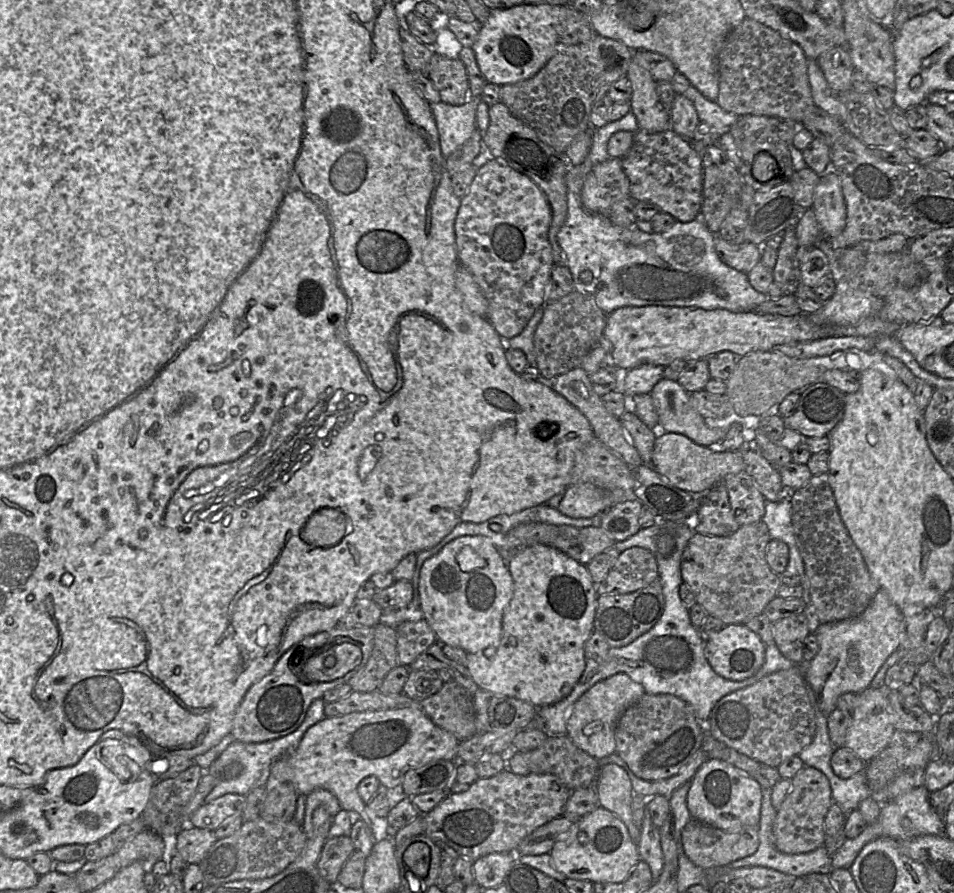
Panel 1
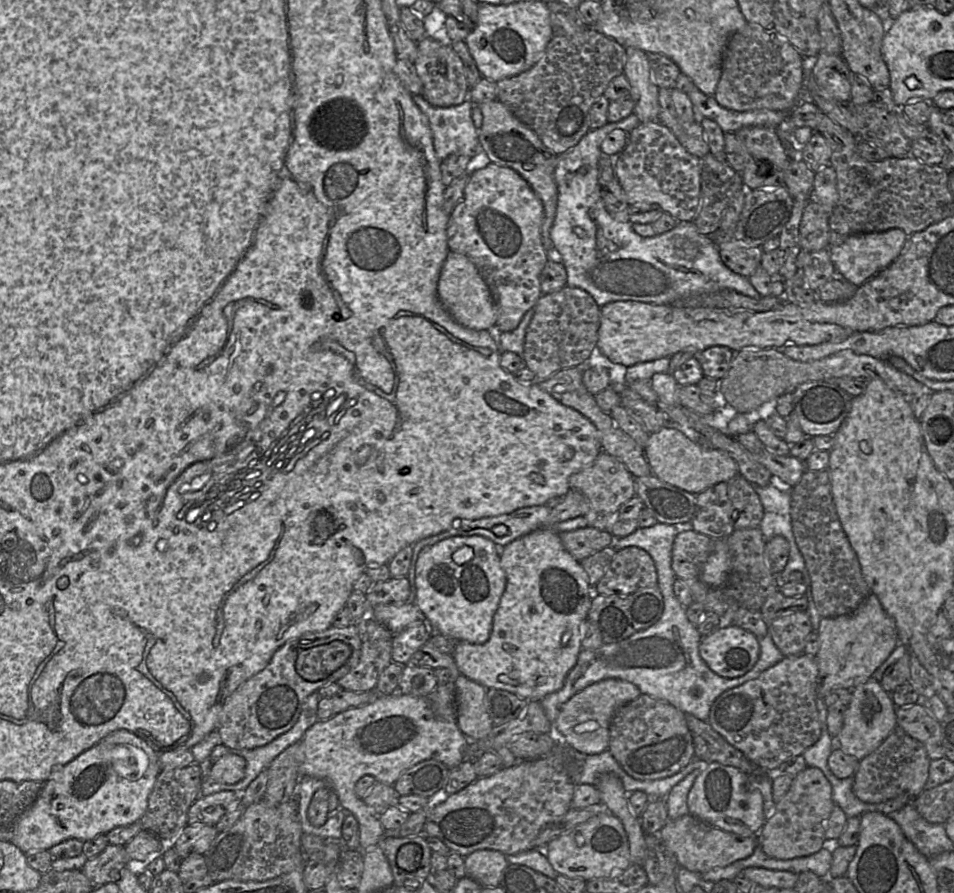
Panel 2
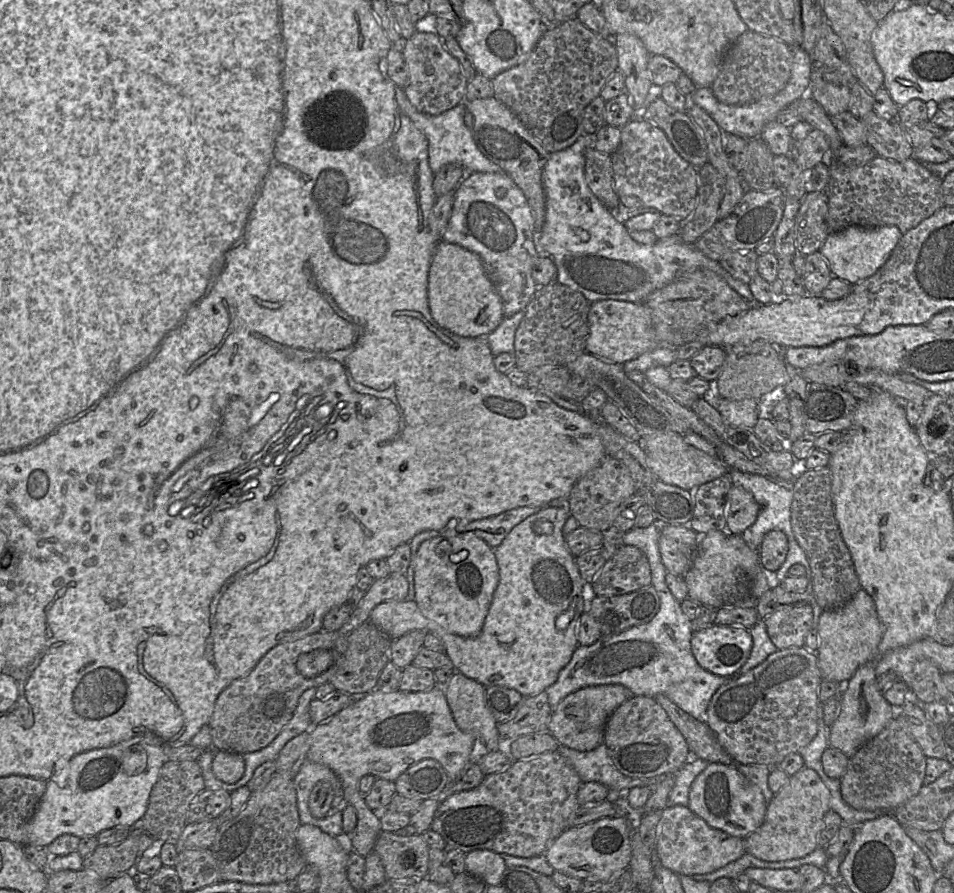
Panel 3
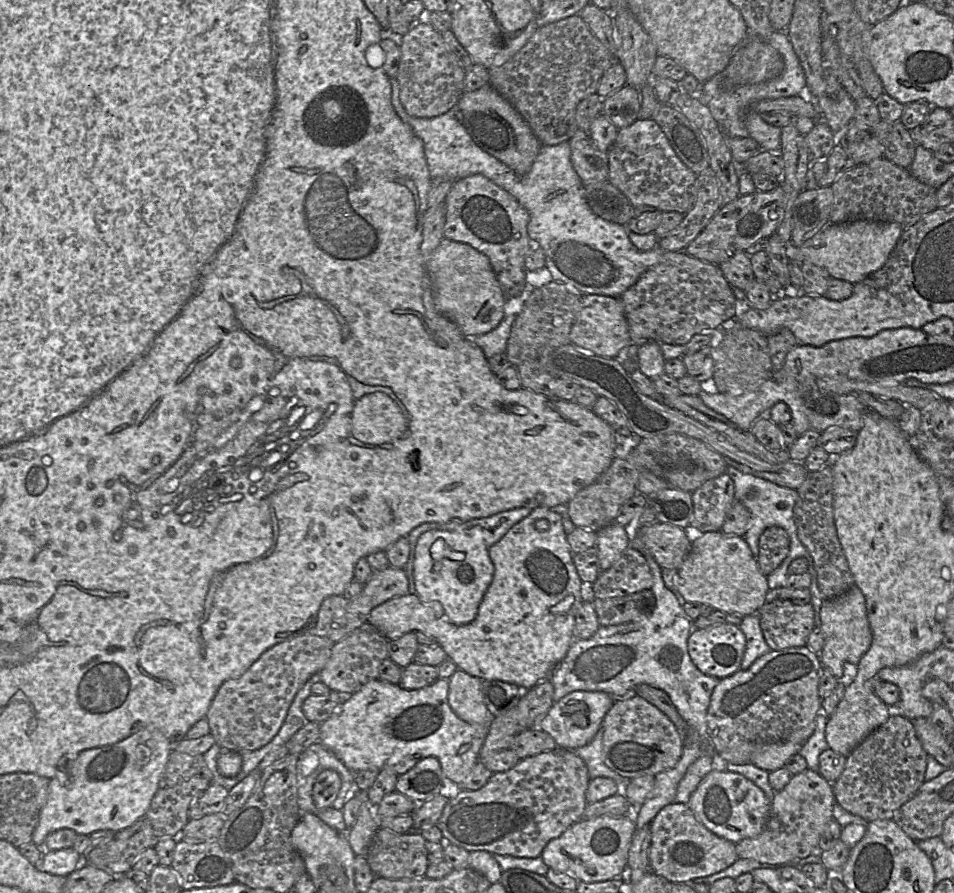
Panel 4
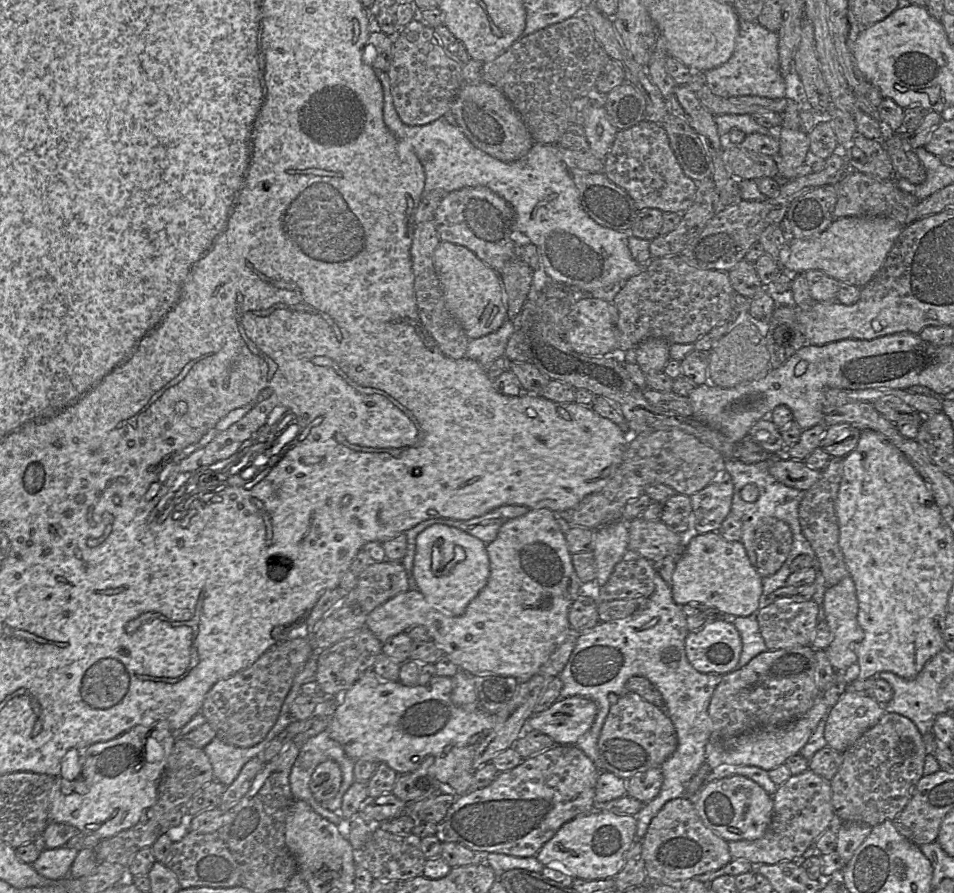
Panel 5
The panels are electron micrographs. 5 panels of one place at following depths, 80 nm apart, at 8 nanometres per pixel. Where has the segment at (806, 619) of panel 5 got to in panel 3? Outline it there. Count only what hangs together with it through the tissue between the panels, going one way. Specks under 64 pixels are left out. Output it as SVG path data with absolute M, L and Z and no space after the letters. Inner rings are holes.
M807 604L802 607L780 609L763 619L769 639L778 650L803 647L812 629L813 611Z

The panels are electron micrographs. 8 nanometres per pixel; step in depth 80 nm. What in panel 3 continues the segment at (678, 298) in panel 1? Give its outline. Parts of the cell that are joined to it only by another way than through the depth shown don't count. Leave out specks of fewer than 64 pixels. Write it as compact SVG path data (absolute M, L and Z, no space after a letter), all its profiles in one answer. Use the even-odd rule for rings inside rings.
M595 134L581 135L571 146L550 153L543 168L542 184L545 194L545 221L538 236L541 249L557 267L556 282L582 293L590 302L599 300L623 300L643 303L654 291L663 288L685 273L697 269L707 269L723 278L726 283L751 305L757 304L749 285L733 278L719 261L708 258L694 244L685 243L677 234L657 239L653 244L645 245L634 241L625 227L617 221L612 212L605 208L593 194L585 179L585 151L593 148Z

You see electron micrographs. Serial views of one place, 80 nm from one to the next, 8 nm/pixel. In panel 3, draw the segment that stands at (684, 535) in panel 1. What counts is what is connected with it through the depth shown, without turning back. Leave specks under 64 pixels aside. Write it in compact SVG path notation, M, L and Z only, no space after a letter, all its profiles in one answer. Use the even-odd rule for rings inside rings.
M654 521L646 528L634 527L622 537L623 545L635 546L647 557L651 570L651 585L660 599L659 611L648 623L633 626L616 635L602 635L589 646L578 645L569 663L559 672L557 680L545 690L552 711L568 694L581 688L621 684L628 688L633 696L654 698L657 694L663 694L681 710L706 723L707 708L714 693L729 679L745 674L778 650L769 639L763 620L759 619L749 629L753 640L749 658L734 675L718 676L704 670L697 663L691 650L693 623L685 616L681 603L674 598L665 582L668 571L659 552L663 525L666 524Z

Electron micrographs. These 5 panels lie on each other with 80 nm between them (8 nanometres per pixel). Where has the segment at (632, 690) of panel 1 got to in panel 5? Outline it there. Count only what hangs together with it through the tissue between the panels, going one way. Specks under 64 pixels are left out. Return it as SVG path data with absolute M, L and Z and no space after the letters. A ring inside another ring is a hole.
M571 696L558 699L548 709L531 715L526 723L529 729L539 730L550 736L555 744L573 745L591 728L596 714L597 705L594 701L581 696Z

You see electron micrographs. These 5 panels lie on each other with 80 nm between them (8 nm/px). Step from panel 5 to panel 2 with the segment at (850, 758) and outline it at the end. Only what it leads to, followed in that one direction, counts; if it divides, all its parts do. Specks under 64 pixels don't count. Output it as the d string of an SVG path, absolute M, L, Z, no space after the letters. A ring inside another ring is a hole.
M896 726L874 752L859 761L853 775L853 793L862 802L871 804L885 802L901 794L916 798L924 791L930 761L923 744Z

